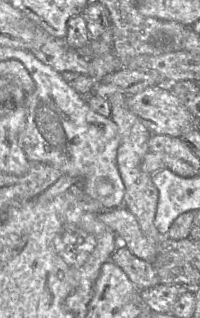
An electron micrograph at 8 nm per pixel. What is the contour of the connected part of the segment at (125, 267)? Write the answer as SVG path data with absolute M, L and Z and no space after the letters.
M124 245L117 247L110 260L124 271L139 291L160 284L153 265L133 255Z

